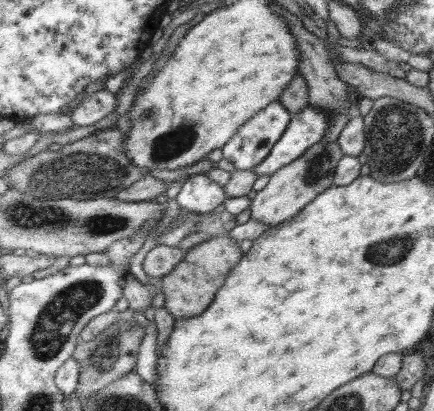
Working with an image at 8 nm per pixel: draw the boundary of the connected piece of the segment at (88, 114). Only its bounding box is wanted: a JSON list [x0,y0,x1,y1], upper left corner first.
[69,89,116,128]

